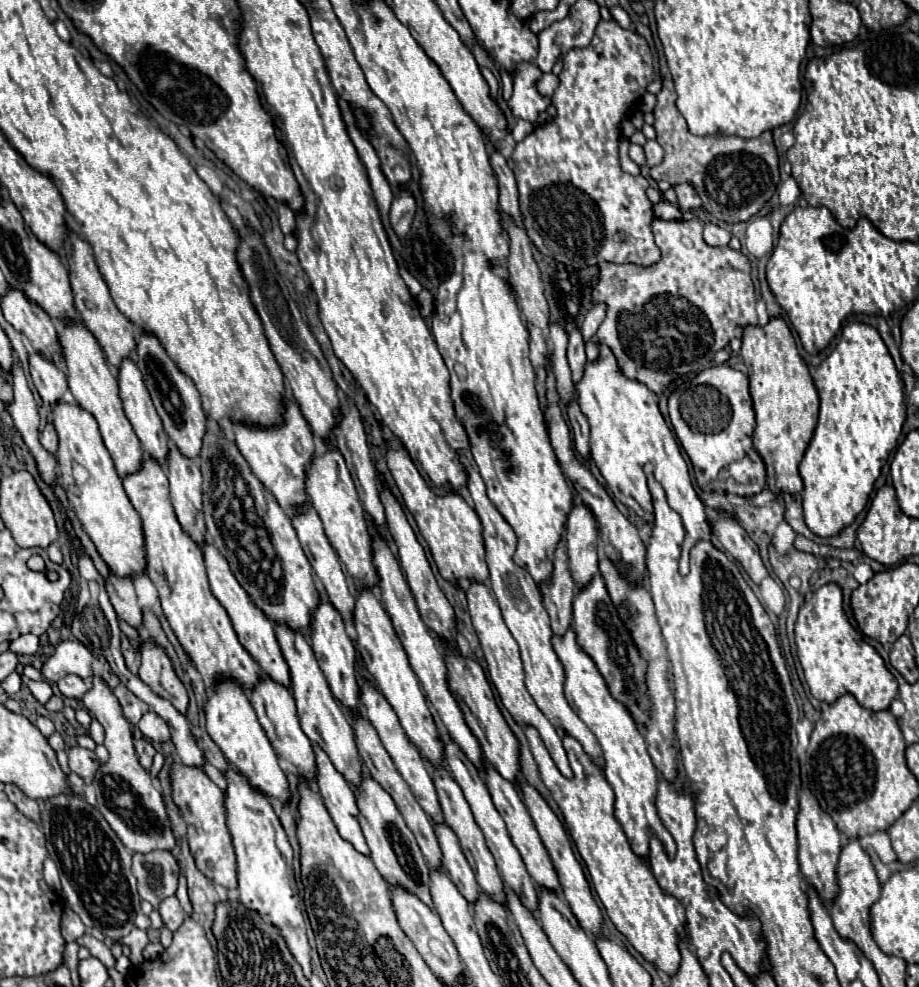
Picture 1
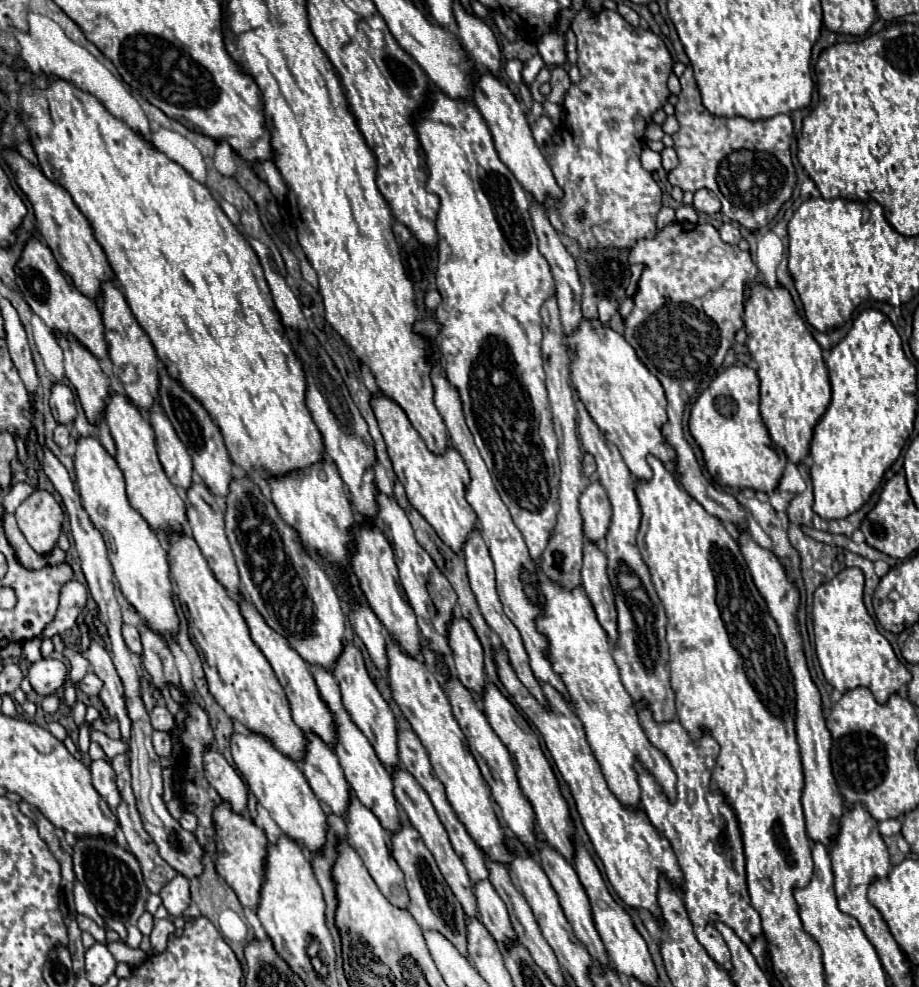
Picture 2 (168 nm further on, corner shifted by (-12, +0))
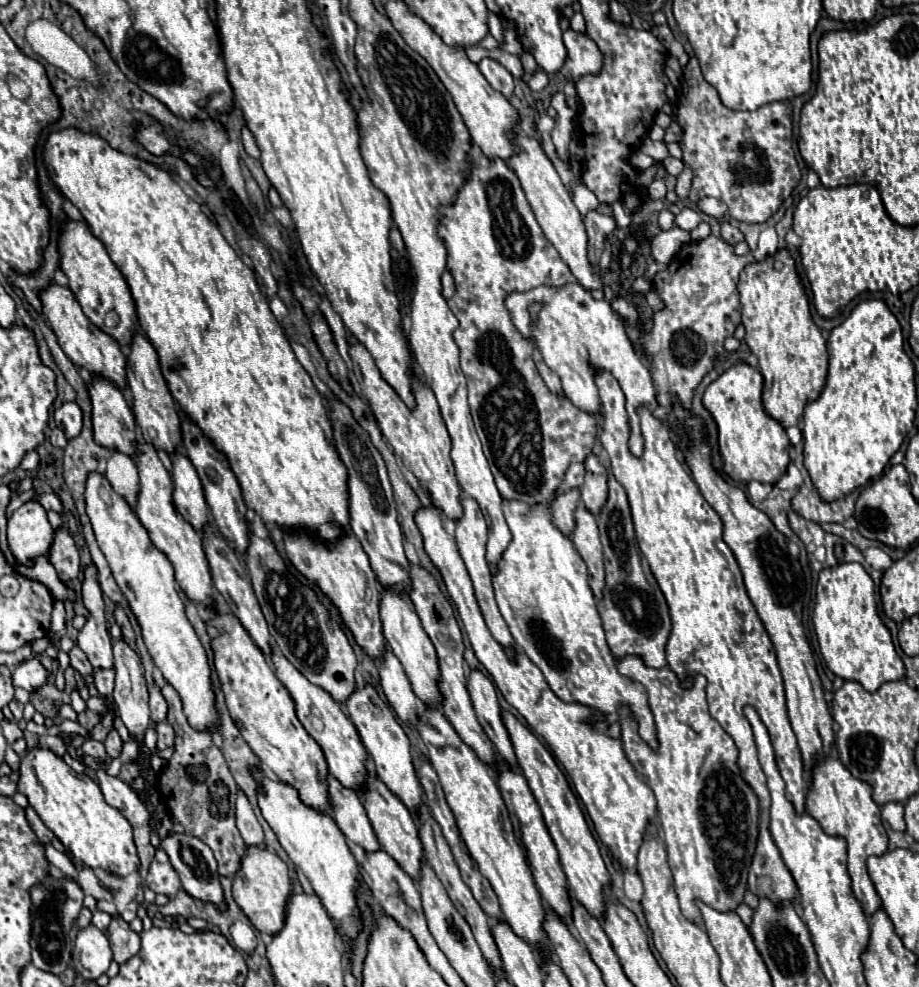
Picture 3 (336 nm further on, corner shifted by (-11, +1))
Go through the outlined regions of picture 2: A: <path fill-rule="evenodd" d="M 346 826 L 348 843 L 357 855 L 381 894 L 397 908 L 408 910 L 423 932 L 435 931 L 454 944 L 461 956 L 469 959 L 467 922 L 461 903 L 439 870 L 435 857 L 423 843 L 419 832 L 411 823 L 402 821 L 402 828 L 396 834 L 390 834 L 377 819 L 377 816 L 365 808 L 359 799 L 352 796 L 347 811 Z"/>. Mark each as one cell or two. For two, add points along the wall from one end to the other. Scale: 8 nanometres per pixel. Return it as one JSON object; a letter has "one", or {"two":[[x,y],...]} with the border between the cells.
{"A":{"two":[[392,835],[390,837],[391,854],[403,874],[403,882],[407,890],[408,909]]}}

